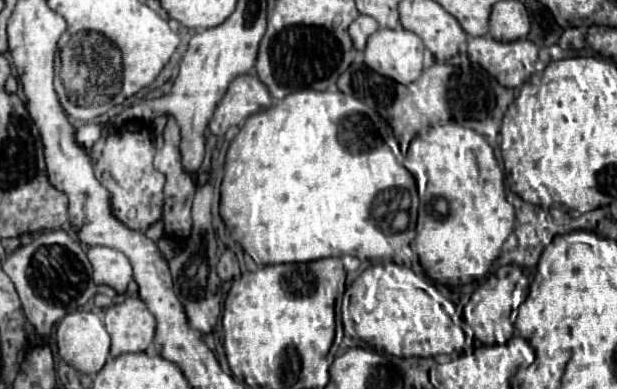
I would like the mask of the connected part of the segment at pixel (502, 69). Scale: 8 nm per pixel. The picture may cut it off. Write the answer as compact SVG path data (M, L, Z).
M490 35L468 40L467 55L472 63L484 67L500 85L518 87L534 73L538 47L528 39L500 43Z

